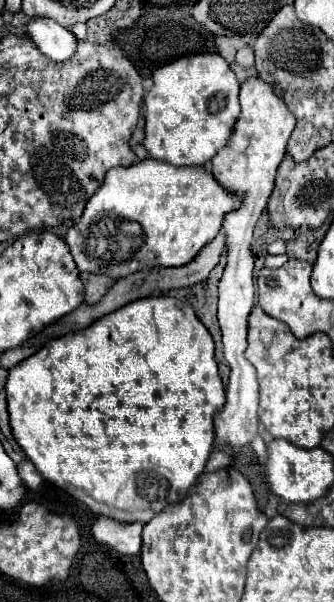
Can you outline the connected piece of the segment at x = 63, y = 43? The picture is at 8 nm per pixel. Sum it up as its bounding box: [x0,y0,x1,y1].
[28,18,78,62]

